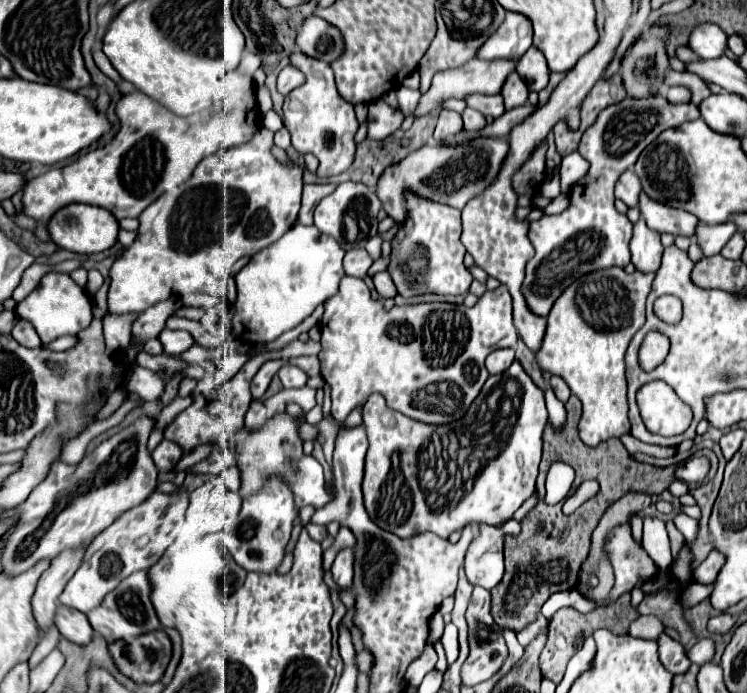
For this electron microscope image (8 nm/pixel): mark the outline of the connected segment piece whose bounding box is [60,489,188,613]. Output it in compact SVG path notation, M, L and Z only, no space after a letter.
M180 489L180 493L174 495L164 495L156 491L144 503L140 503L140 507L126 511L124 517L114 521L112 527L102 531L90 543L84 555L84 563L68 581L66 589L60 595L60 603L88 613L90 609L98 607L102 599L110 591L114 591L122 579L126 579L134 571L148 569L152 567L152 563L158 563L158 559L164 555L168 545L176 539L180 531L186 507L188 507L188 493L186 489Z

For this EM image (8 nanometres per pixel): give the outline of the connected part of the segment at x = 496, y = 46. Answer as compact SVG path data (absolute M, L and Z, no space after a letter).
M506 13L504 23L488 37L484 47L476 51L476 59L512 59L518 61L532 45L532 23L520 13Z

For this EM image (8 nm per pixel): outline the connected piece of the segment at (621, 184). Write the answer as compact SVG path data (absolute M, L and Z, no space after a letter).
M628 169L620 175L620 179L616 181L616 189L614 189L614 195L616 199L624 201L628 207L636 207L638 205L638 195L640 195L642 187L640 187L640 179L638 175Z

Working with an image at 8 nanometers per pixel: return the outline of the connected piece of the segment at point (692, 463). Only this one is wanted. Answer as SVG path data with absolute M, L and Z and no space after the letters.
M690 457L686 463L682 463L676 471L676 477L686 483L702 483L708 473L708 459L706 457Z

